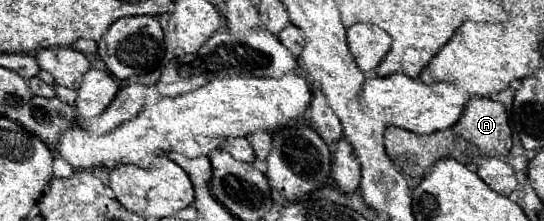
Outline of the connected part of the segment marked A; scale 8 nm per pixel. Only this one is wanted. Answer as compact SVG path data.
M470 98L468 106L460 118L460 122L448 130L440 130L428 136L418 136L404 128L386 126L386 152L398 170L412 178L422 178L430 168L444 158L454 158L466 166L470 166L470 144L476 146L486 158L498 152L498 156L506 156L512 150L512 130L508 123L504 106L492 98Z

